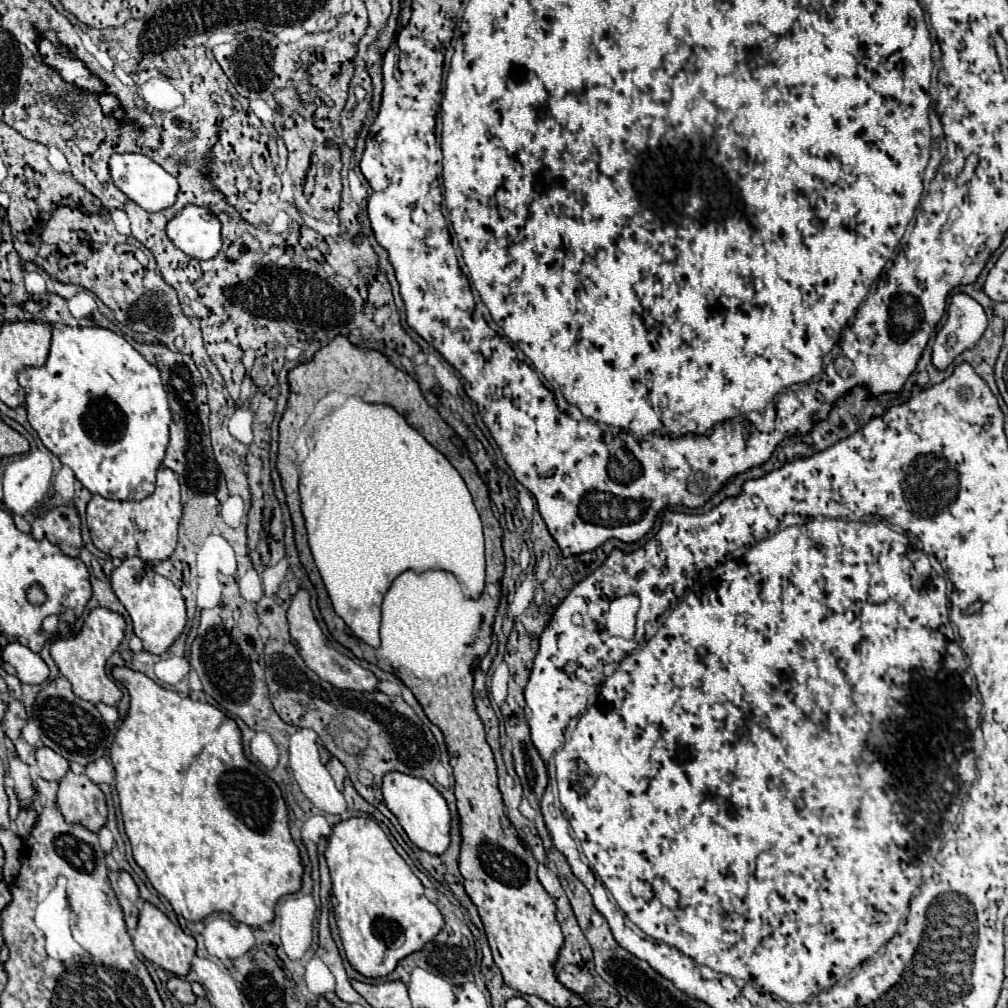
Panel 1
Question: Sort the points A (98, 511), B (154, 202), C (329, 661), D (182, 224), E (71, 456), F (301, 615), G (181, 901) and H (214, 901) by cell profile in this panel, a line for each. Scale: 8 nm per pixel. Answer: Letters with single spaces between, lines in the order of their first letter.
A
B
C F
D
E
G H

